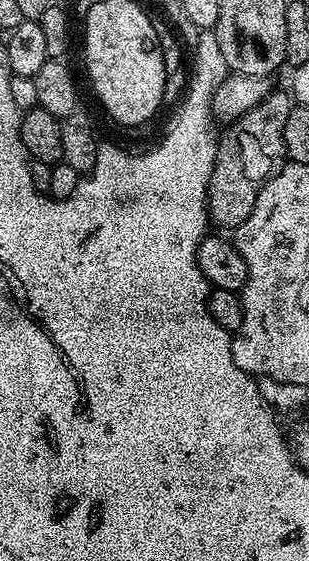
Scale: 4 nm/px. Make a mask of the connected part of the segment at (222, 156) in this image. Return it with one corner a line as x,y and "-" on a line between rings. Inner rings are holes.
273,90
261,104
255,105
249,112
235,119
225,129
226,132
218,139
216,143
213,172
210,174
210,188
208,197
211,199
209,208
212,221
223,226
236,227
248,218
252,211
253,204
259,195
261,188
267,183
277,171
283,169
286,165
287,157
284,146
284,132
286,117
289,116
293,100
286,92

